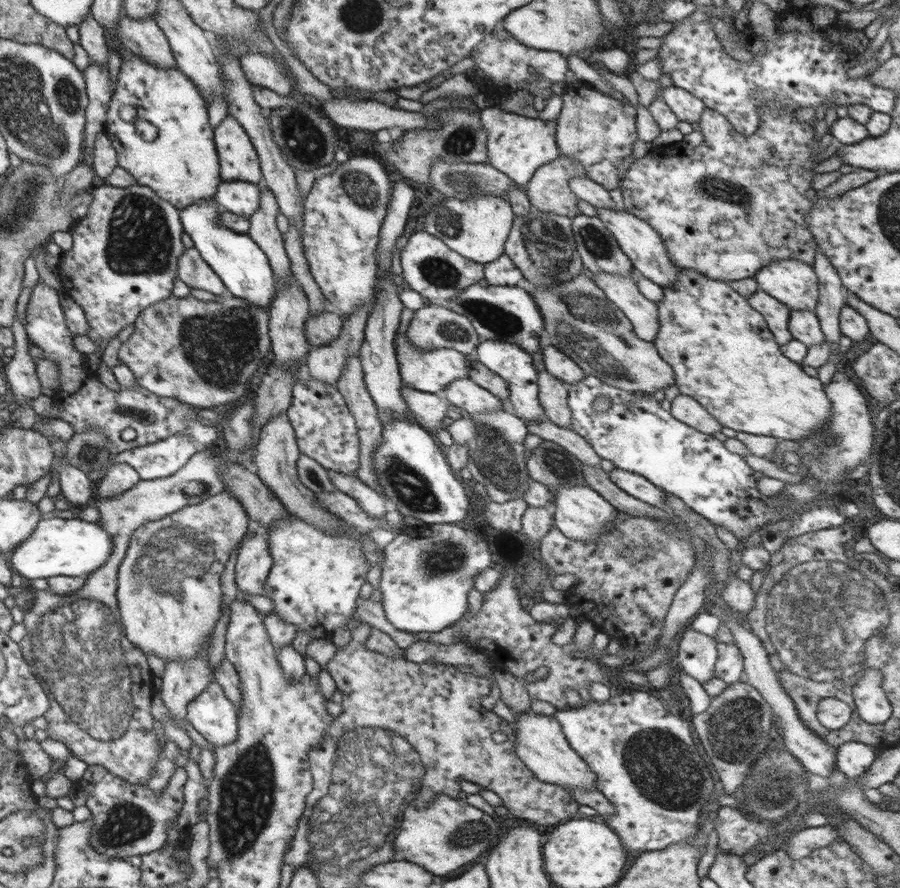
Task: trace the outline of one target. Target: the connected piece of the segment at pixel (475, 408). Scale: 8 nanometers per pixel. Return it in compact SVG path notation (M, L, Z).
M458 378L450 382L441 394L451 402L453 408L463 413L482 414L482 412L502 410L502 401L470 378Z

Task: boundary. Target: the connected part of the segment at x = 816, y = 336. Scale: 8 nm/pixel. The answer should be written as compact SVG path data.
M791 310L788 326L793 338L806 344L808 348L822 344L826 339L819 318L812 310Z

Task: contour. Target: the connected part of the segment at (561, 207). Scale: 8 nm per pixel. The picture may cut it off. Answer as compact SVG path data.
M562 155L540 166L524 189L529 201L538 210L574 218L581 213L578 198L570 189L570 180L584 177L587 177L584 165Z

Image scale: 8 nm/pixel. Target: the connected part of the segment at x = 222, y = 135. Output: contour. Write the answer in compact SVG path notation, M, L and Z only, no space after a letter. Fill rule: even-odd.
M226 116L215 130L223 182L250 182L259 185L263 174L255 145L235 116Z

